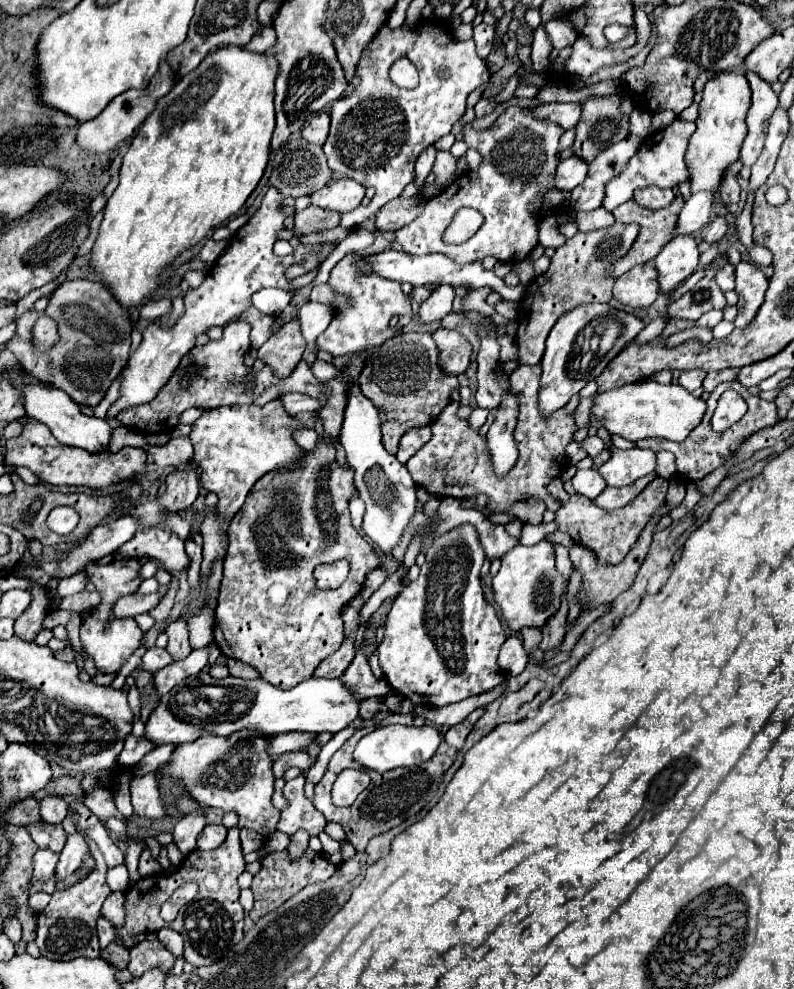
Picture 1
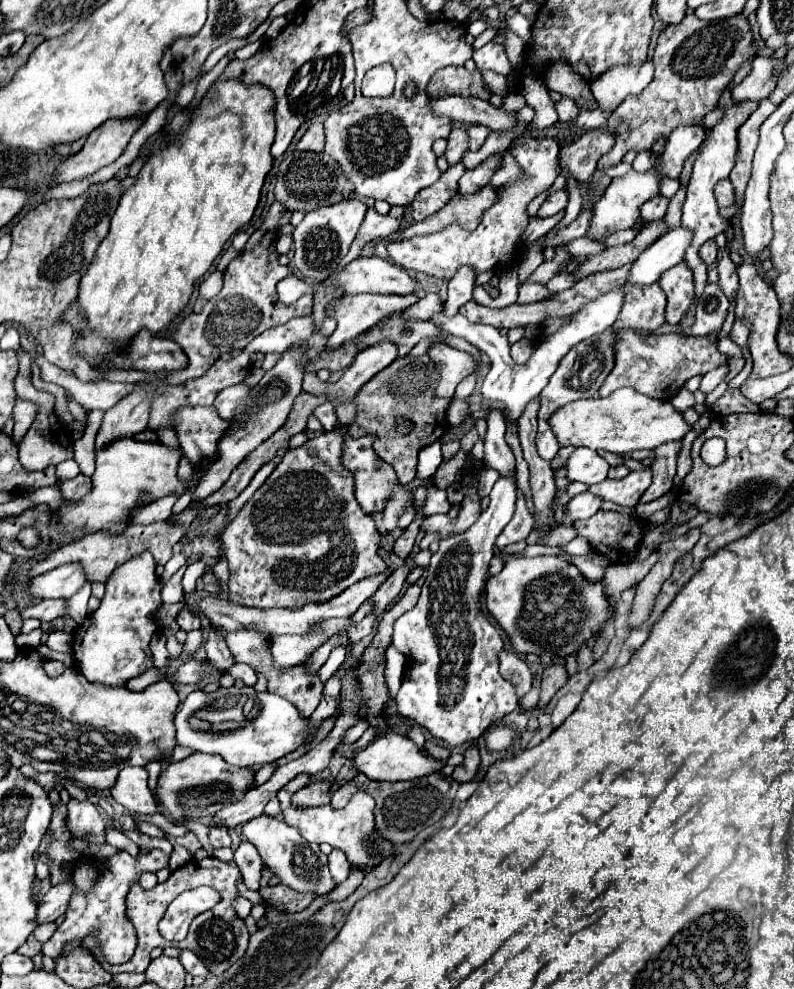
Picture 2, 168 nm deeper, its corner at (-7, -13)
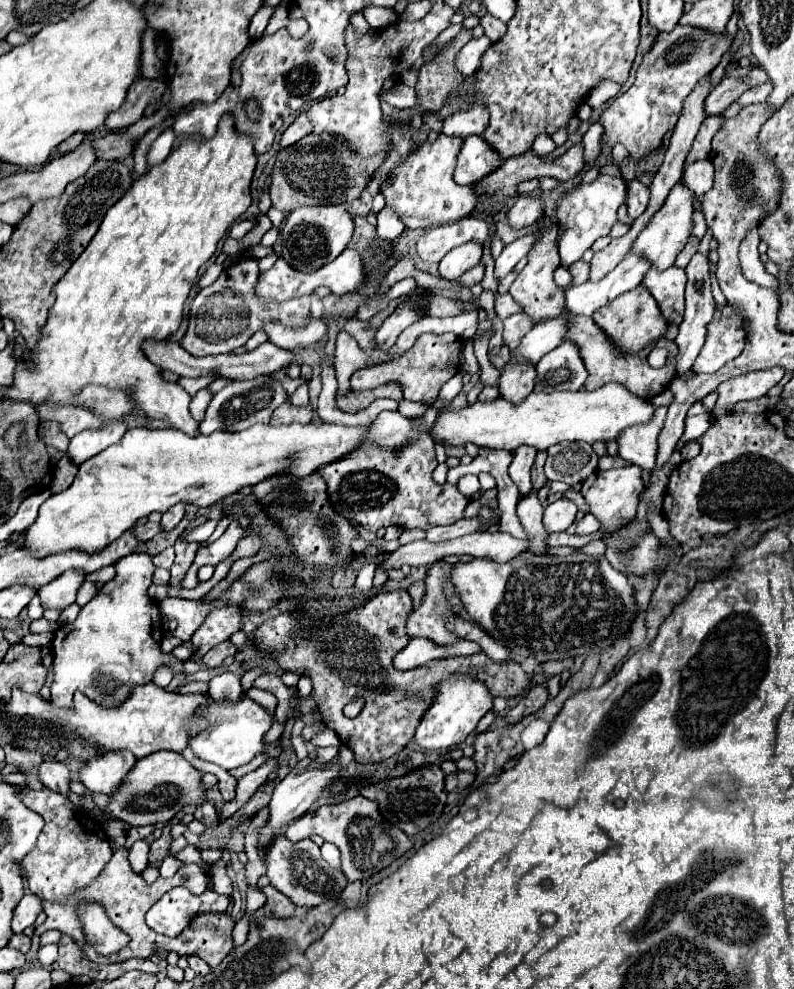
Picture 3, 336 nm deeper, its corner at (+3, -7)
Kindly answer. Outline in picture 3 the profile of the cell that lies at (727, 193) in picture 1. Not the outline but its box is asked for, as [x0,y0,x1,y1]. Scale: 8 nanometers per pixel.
[684,159,714,195]

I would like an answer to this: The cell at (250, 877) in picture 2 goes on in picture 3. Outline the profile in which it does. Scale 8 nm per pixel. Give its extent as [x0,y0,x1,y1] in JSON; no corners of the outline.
[246,887,266,917]

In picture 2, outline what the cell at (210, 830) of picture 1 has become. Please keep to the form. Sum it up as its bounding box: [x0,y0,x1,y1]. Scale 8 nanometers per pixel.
[210,825,230,847]

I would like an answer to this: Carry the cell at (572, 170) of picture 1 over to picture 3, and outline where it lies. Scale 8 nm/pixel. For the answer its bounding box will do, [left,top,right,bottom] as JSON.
[508,195,544,229]

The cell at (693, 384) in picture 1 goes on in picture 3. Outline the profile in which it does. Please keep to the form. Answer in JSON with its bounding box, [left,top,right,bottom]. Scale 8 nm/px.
[692,305,744,373]

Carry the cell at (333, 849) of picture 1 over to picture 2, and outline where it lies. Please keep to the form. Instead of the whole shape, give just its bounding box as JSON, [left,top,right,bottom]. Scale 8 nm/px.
[328,849,350,883]

